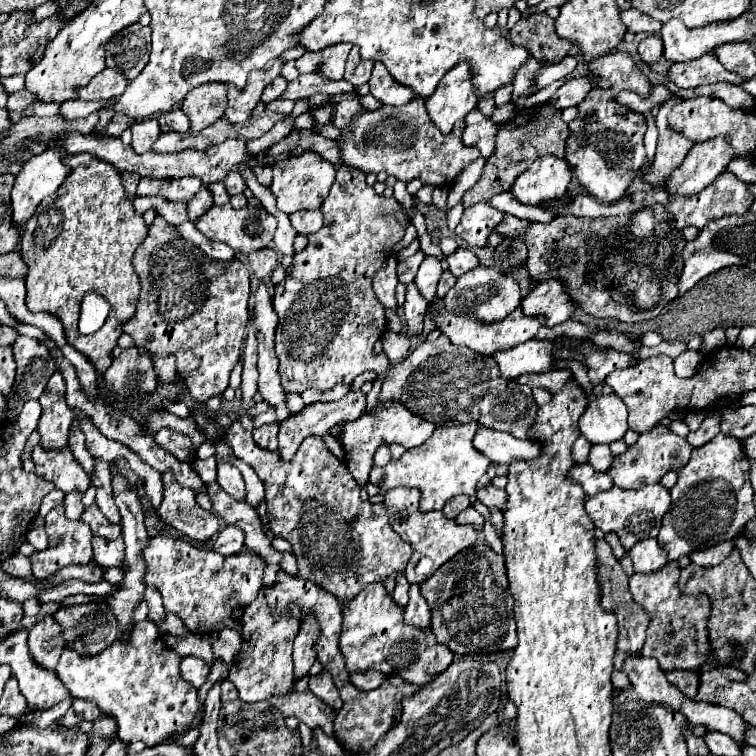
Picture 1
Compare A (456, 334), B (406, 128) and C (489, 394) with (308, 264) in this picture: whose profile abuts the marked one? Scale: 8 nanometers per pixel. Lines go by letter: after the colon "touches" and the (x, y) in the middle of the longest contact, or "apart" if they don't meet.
A: apart
B: touches (354, 168)
C: touches (387, 372)

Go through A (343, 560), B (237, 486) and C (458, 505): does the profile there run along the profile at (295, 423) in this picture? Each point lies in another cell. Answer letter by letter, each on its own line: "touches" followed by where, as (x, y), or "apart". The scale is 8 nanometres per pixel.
A: touches (297, 448)
B: apart
C: apart

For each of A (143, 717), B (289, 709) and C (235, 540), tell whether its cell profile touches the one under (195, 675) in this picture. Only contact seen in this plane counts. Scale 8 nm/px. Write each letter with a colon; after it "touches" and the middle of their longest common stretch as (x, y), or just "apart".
A: touches (183, 676)
B: apart
C: apart

